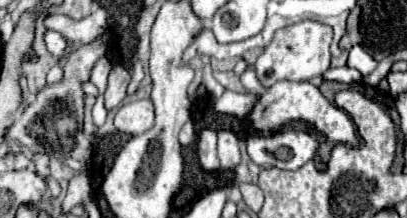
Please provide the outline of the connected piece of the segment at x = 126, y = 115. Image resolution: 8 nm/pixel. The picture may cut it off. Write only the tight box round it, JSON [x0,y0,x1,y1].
[115,98,155,134]

